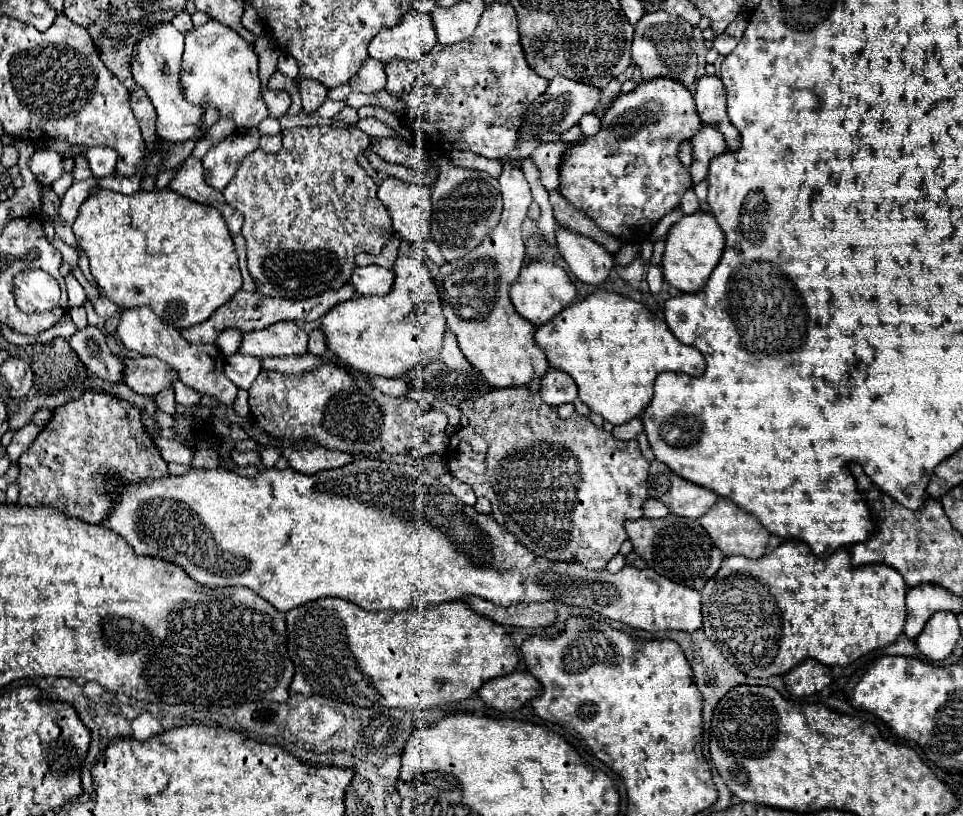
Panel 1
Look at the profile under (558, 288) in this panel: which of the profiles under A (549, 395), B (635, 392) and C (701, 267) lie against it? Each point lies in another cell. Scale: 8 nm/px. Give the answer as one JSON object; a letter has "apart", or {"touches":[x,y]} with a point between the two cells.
{"A":"apart","B":{"touches":[557,314]},"C":"apart"}

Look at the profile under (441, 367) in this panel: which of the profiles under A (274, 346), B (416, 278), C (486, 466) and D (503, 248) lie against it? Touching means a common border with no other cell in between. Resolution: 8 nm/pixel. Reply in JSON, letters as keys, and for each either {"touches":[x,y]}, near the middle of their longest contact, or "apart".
{"A":"apart","B":{"touches":[431,360]},"C":{"touches":[473,398]},"D":{"touches":[466,357]}}

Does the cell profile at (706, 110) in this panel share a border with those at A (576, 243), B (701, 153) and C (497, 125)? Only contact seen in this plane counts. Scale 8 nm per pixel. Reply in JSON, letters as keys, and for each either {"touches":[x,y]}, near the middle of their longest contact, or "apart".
{"A":"apart","B":{"touches":[718,130]},"C":"apart"}

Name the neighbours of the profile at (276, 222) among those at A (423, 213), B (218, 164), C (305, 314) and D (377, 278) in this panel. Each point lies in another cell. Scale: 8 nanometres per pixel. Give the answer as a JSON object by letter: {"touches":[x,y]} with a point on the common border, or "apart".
{"A":{"touches":[386,208]},"B":{"touches":[238,167]},"C":{"touches":[299,298]},"D":{"touches":[351,274]}}

